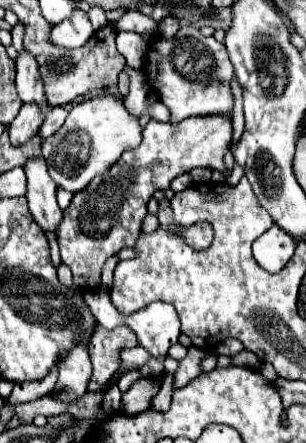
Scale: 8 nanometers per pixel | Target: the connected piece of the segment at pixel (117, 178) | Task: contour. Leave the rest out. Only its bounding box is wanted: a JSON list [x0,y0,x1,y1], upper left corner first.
[57,115,233,289]

